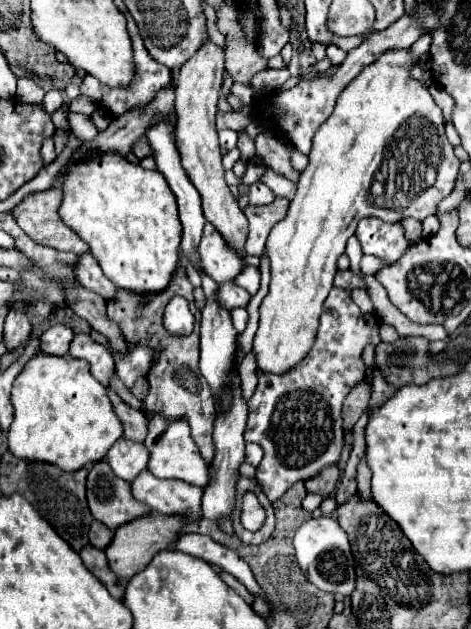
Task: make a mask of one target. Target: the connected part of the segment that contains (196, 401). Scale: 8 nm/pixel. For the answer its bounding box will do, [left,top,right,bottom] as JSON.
[106,266,216,462]

